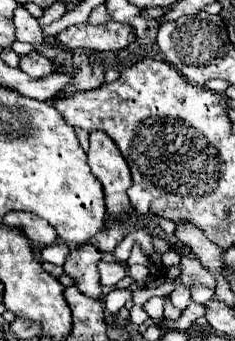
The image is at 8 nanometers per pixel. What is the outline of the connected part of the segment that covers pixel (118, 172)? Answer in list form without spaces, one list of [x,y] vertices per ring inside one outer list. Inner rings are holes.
[[[104,131],[90,133],[88,165],[104,187],[108,213],[112,217],[128,217],[132,213],[132,203],[126,193],[132,185],[130,167],[118,151],[116,143]]]

